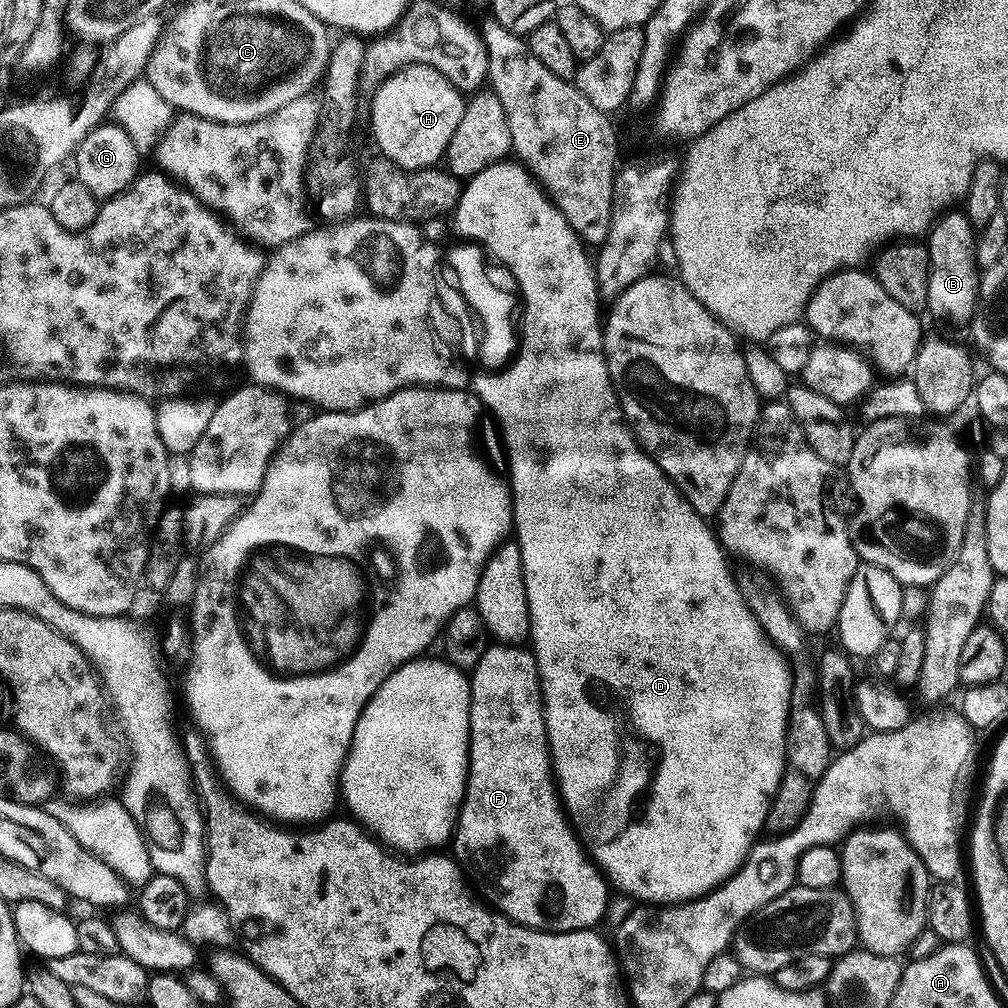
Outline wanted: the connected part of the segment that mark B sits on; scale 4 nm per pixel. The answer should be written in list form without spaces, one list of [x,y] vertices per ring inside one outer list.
[[[950,210],[941,215],[927,233],[926,247],[929,256],[927,311],[936,316],[949,316],[956,324],[967,325],[980,302],[982,272],[978,267],[978,236],[965,213]]]

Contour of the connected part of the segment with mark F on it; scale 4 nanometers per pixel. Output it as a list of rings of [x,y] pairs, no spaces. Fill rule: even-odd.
[[[493,643],[471,669],[470,683],[468,787],[460,806],[458,840],[460,836],[460,848],[472,863],[475,887],[480,887],[484,891],[483,899],[513,924],[538,928],[542,932],[595,929],[608,908],[610,885],[584,851],[558,799],[554,773],[549,767],[548,734],[544,730],[544,705],[540,699],[536,657],[524,646]]]

